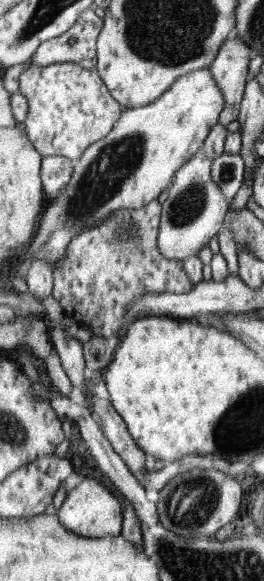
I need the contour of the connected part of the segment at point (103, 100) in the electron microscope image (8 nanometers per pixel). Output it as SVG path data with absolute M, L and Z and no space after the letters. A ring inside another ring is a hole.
M72 62L55 63L49 66L28 64L19 78L19 93L28 98L29 105L27 118L21 125L33 141L33 146L36 146L43 156L64 156L75 162L94 142L107 137L113 125L120 120L122 104L113 98L97 68L81 68Z

